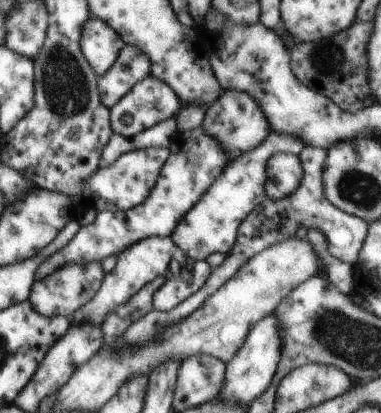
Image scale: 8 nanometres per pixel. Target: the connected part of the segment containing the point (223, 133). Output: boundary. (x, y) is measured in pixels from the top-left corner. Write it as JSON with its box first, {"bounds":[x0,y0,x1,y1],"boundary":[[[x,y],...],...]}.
{"bounds":[201,90,269,158],"boundary":[[[227,90],[220,92],[218,96],[217,101],[208,106],[201,126],[203,130],[207,130],[206,133],[217,136],[217,140],[227,148],[231,158],[237,158],[239,154],[255,148],[257,144],[261,144],[261,140],[265,140],[263,136],[265,132],[269,132],[269,122],[251,94]]]}

